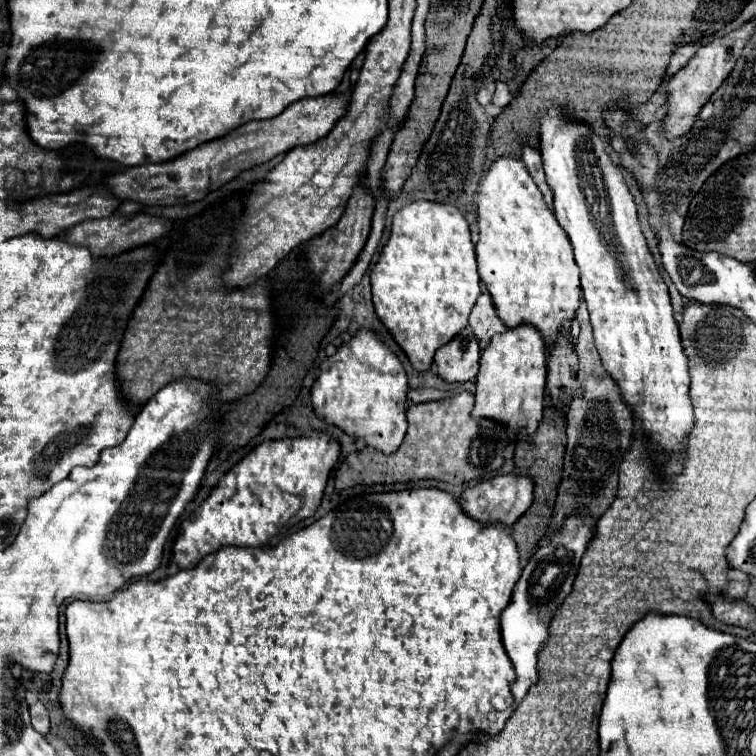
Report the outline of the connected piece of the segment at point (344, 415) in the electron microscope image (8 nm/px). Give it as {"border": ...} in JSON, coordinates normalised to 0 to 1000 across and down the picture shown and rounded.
{"border":[[[478,435],[456,462],[443,467],[438,485],[425,491],[419,507],[411,512],[411,533],[417,546],[435,562],[448,565],[470,581],[480,581],[504,599],[522,599],[538,573],[538,517],[538,496],[530,478],[493,438]]]}

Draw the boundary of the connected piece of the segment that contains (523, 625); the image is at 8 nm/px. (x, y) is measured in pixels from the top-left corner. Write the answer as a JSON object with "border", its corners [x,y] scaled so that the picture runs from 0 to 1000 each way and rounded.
{"border":[[[776,679],[750,681],[745,689],[745,697],[724,718],[716,718],[708,734],[692,750],[692,761],[681,774],[676,798],[663,811],[665,853],[684,890],[684,898],[676,906],[681,930],[687,930],[700,914],[700,909],[710,901],[710,864],[726,843],[724,832],[726,832],[729,816],[734,813],[734,806],[739,806],[739,800],[755,784],[755,774],[763,763],[769,737],[779,726],[784,710],[787,710],[787,692]]]}

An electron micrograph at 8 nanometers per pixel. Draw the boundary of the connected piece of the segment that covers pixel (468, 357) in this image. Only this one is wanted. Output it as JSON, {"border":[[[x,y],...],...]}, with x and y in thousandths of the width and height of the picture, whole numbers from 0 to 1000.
{"border":[[[618,433],[575,467],[578,496],[591,507],[623,504],[634,491],[634,470],[634,454]]]}

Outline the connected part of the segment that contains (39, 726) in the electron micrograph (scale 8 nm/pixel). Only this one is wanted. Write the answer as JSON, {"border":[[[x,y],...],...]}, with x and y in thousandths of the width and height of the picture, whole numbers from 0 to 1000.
{"border":[[[57,930],[41,933],[41,956],[44,956],[44,964],[52,967],[54,972],[60,972],[65,967],[65,946],[62,946],[62,938]]]}

